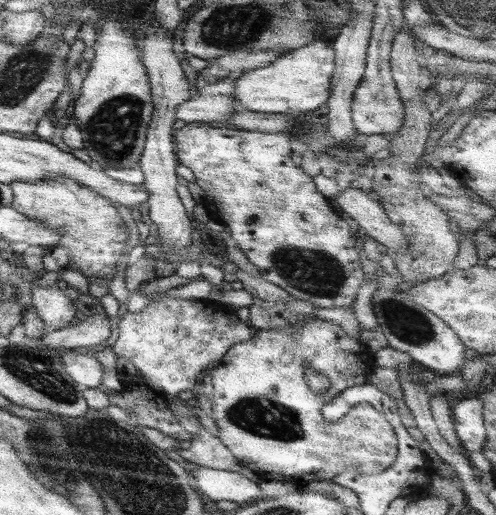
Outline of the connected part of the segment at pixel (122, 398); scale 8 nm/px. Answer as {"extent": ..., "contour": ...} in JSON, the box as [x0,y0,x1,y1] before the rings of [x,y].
{"extent":[109,375,193,442],"contour":[[[140,375],[120,378],[124,381],[124,388],[109,394],[109,403],[117,405],[127,414],[133,413],[137,420],[135,426],[140,429],[142,427],[157,429],[179,442],[193,439],[171,412],[165,395],[153,391]]]}

